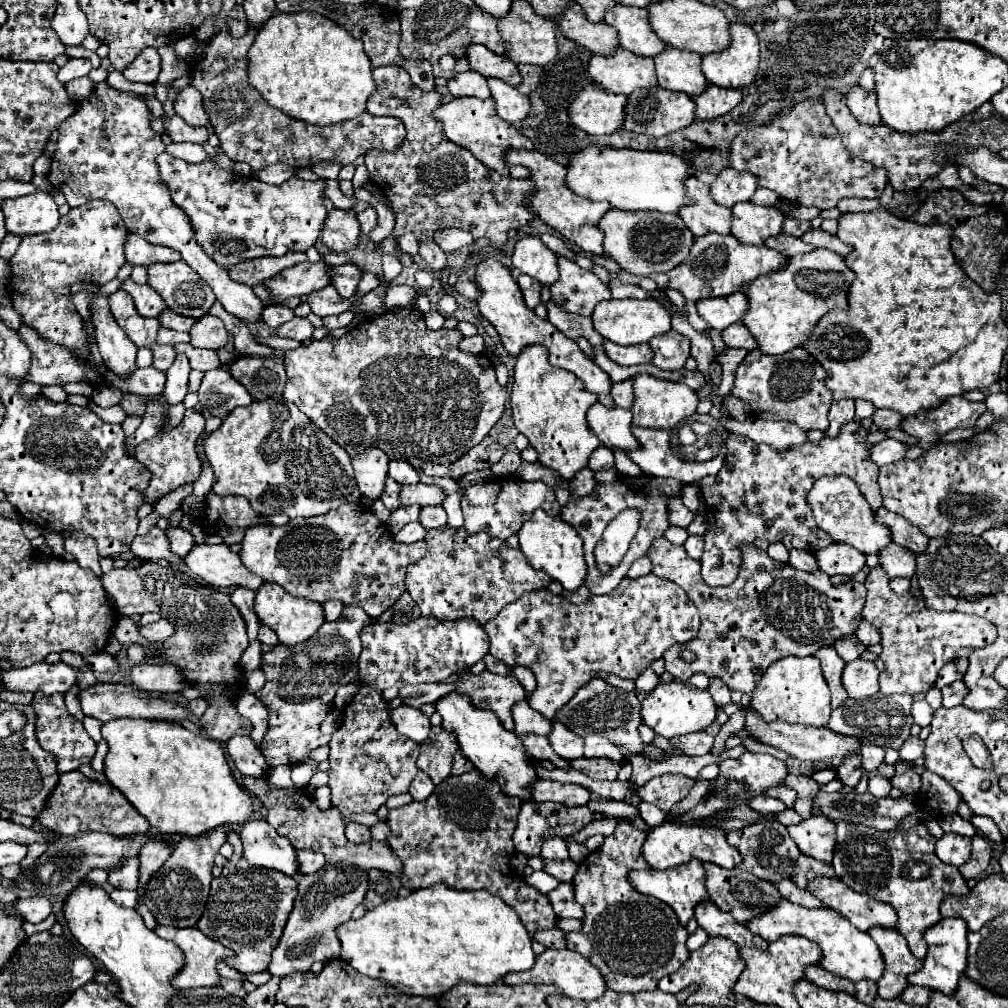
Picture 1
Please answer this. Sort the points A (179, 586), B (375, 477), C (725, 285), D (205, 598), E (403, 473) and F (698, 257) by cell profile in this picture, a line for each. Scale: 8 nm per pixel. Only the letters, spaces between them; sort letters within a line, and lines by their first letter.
A D
B
C F
E

